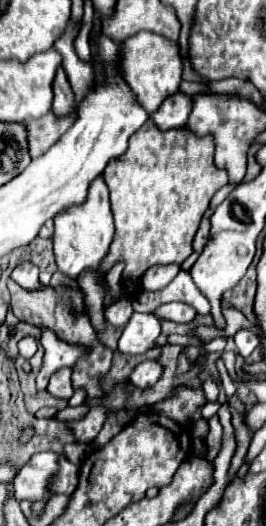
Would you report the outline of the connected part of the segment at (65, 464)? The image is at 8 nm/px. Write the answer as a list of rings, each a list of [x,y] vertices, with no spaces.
[[[65,455],[59,459],[59,473],[55,475],[55,481],[51,485],[51,493],[65,493],[71,495],[77,489],[77,467],[67,461]]]

